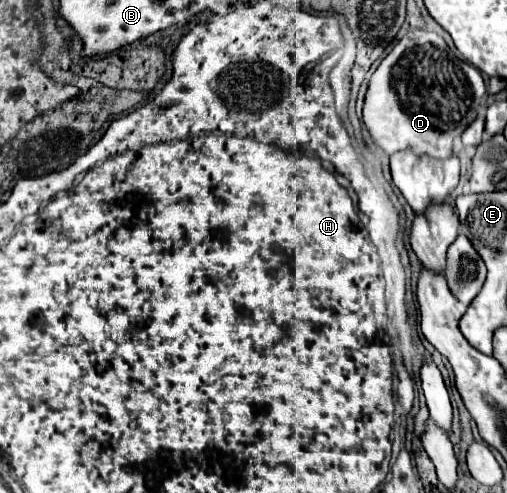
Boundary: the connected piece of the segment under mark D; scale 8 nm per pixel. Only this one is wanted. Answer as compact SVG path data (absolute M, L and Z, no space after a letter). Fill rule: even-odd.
M410 30L380 62L370 78L364 100L364 126L374 144L388 156L410 150L416 156L450 158L454 136L476 120L486 96L486 84L474 66L454 56L442 36Z

